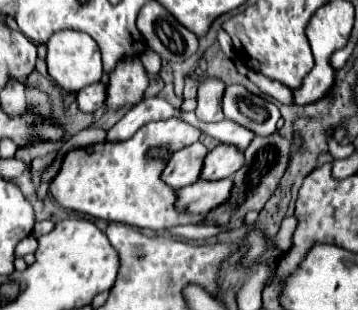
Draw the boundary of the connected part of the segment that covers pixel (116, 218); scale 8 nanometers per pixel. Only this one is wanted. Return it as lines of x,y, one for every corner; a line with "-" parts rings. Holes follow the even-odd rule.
179,118
149,122
141,126
129,140
101,142
67,152
57,176
51,180
51,196
63,208
89,214
107,222
121,222
143,230
163,232
181,224
201,224
203,214
181,214
175,210
177,192
161,180
171,152
197,142
201,132
-
165,148
165,156
149,156
149,150

